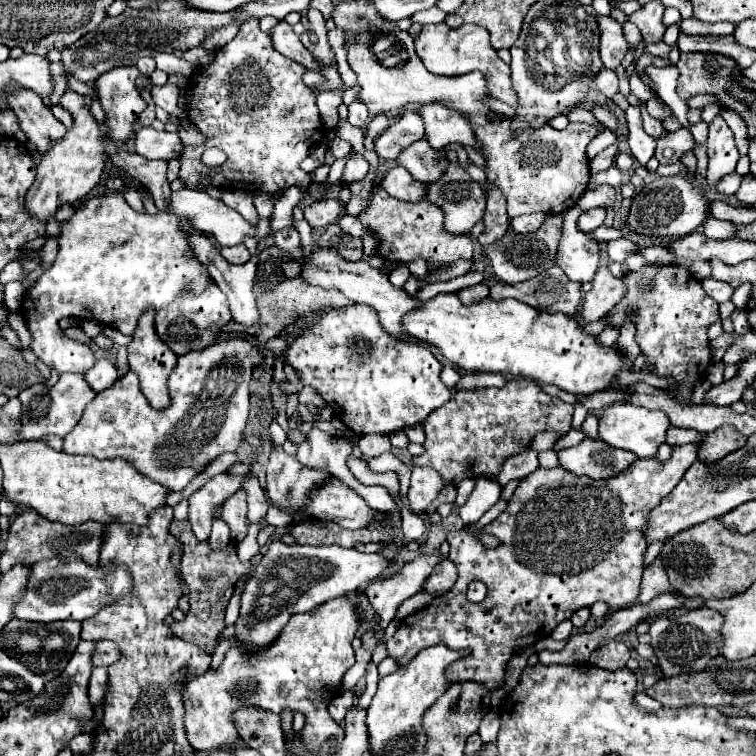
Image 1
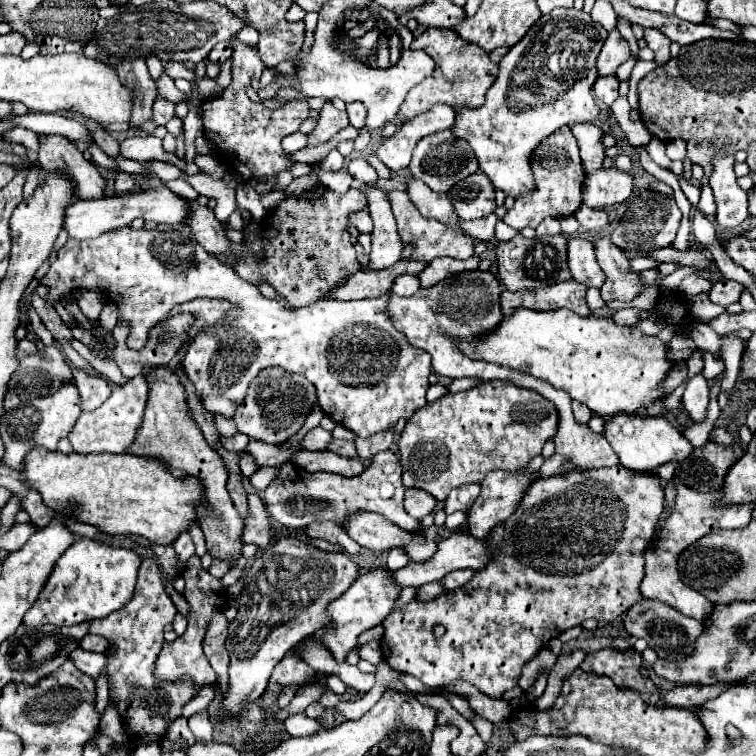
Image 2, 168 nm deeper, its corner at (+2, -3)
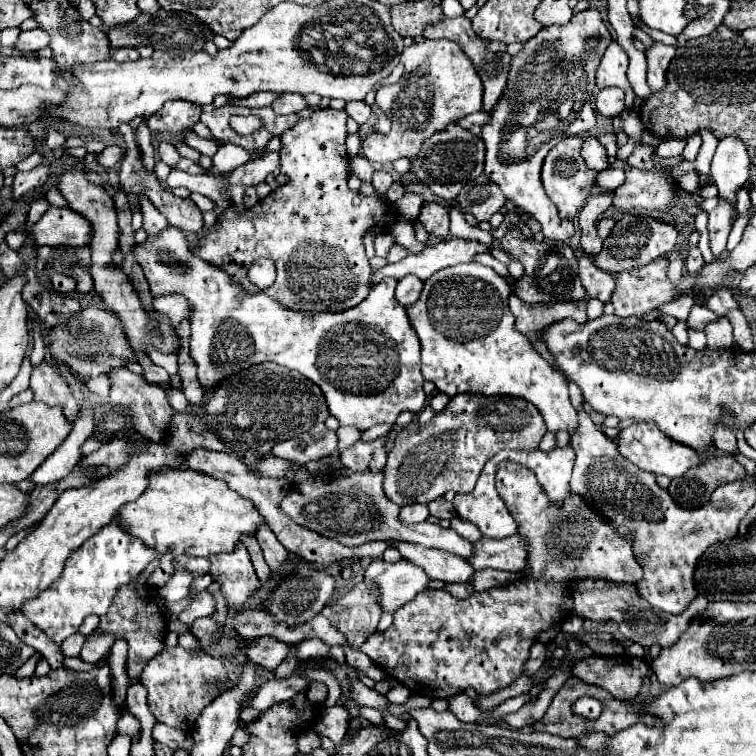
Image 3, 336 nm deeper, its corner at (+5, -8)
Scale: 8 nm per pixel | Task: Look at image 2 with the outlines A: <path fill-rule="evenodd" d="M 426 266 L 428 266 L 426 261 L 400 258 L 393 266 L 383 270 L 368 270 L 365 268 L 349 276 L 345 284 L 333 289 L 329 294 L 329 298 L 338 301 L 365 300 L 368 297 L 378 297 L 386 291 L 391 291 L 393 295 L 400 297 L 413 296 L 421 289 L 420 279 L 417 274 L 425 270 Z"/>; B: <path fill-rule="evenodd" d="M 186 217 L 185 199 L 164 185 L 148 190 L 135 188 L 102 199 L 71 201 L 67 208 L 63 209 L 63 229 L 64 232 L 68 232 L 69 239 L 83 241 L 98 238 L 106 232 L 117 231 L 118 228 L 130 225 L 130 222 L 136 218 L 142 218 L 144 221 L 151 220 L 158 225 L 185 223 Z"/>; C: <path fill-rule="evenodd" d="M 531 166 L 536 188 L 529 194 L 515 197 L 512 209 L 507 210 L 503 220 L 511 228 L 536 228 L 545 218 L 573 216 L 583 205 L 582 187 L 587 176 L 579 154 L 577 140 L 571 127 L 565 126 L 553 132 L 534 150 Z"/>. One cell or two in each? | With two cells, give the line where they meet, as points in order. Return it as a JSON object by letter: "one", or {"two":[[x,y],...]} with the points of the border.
{"A":{"two":[[416,275],[403,272],[393,281],[390,287],[391,290]]},"B":"one","C":"one"}

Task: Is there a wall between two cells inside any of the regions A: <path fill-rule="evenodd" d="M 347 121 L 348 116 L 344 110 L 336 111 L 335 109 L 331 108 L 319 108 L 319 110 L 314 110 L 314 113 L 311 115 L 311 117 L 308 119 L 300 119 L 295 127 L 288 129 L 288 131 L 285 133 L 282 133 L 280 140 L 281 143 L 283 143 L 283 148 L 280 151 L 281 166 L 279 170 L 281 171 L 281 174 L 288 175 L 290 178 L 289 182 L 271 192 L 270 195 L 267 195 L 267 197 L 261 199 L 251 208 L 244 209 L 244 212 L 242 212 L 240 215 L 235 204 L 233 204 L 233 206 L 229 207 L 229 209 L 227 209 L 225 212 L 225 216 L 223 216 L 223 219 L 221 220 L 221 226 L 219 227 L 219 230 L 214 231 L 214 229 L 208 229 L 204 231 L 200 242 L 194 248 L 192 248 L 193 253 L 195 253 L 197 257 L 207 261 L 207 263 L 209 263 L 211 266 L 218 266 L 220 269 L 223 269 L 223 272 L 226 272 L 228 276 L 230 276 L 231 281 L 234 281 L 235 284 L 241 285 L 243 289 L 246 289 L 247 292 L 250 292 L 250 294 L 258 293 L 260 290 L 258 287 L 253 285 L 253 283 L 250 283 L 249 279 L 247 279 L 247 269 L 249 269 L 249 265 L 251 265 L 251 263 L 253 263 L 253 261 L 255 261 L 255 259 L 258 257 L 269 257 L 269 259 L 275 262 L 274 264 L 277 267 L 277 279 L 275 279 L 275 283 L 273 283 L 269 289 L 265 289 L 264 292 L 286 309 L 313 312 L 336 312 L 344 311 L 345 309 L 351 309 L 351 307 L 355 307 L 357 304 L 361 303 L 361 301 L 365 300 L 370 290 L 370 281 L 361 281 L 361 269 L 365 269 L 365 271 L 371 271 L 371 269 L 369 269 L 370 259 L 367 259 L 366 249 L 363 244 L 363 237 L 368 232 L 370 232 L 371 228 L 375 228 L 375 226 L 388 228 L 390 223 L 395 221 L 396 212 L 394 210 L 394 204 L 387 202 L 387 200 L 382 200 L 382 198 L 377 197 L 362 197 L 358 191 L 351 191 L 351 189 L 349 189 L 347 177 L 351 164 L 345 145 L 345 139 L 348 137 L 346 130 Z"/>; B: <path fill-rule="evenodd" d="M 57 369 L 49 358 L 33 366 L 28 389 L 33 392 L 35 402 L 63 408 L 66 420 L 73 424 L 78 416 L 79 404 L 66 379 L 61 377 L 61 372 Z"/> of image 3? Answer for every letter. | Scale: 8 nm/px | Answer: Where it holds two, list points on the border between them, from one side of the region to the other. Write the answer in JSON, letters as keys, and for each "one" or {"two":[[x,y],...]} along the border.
{"A":"one","B":"one"}

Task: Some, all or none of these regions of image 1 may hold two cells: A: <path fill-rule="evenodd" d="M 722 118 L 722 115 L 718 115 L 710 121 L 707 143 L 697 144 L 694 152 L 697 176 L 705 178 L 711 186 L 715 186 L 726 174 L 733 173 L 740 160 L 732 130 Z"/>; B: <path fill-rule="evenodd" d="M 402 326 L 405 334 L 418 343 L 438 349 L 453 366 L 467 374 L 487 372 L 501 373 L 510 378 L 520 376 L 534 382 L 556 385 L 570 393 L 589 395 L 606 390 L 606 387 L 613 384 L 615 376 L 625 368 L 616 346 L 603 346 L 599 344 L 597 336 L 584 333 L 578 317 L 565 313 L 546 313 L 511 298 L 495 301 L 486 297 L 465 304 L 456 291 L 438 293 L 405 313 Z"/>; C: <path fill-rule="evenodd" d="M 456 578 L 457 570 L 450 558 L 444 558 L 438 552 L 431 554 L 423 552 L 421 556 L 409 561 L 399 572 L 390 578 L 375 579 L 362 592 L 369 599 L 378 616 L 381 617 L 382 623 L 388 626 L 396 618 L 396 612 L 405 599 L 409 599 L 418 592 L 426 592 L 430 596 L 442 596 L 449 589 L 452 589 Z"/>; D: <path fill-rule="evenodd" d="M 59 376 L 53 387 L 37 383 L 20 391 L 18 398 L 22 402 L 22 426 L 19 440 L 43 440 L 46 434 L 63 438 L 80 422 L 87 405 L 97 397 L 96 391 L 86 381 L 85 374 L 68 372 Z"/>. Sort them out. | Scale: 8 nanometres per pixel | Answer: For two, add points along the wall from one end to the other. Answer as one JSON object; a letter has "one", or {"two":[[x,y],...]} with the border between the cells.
{"A":{"two":[[705,144],[708,159],[705,178]]},"B":"one","C":{"two":[[444,559],[440,560],[428,573],[428,576],[420,585],[421,591]]},"D":"one"}

